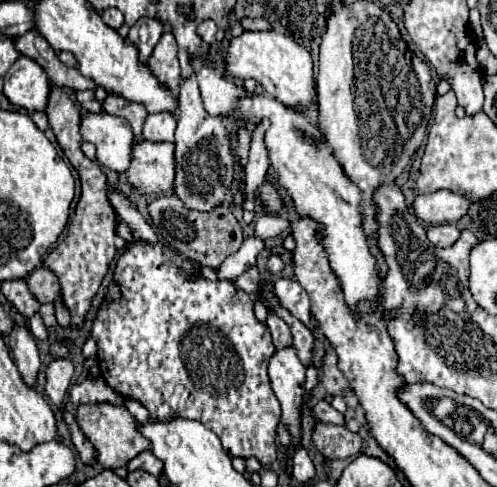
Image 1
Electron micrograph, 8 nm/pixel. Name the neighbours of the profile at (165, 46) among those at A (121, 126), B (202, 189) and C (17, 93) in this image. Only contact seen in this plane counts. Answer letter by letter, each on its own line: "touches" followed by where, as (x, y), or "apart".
A: apart
B: touches (178, 86)
C: apart

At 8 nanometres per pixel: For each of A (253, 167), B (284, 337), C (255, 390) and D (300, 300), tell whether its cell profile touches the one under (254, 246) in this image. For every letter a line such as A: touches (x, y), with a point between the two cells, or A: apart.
A: apart
B: apart
C: touches (225, 279)
D: apart

